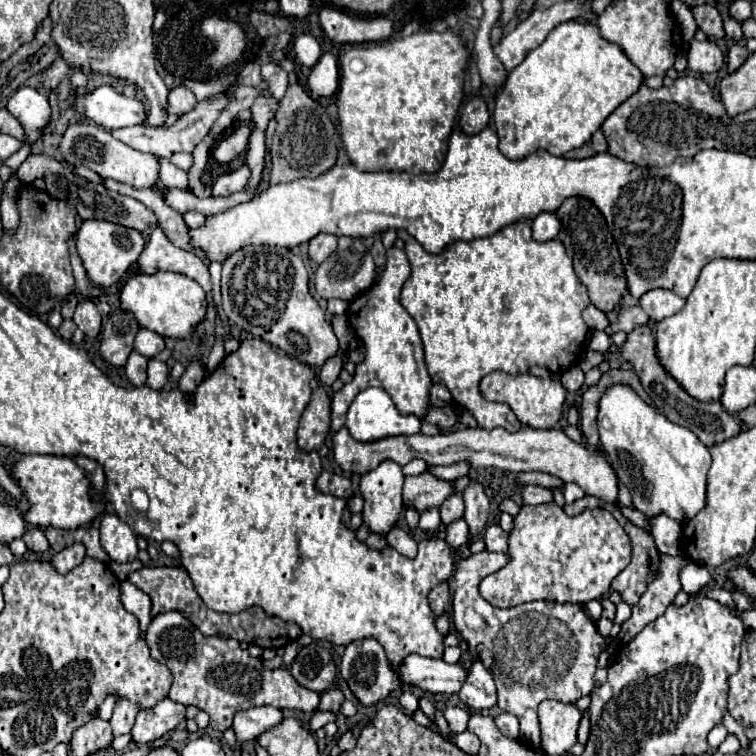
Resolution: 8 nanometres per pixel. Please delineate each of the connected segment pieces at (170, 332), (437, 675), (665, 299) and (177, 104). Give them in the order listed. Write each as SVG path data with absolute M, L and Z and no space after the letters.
M156 272L156 274L136 274L132 276L122 292L120 302L124 310L130 310L142 328L158 332L166 338L190 338L194 330L204 322L208 300L206 292L192 278L176 272Z
M418 654L408 656L394 672L404 682L432 694L456 694L468 676L468 668L462 664L448 664L444 660L424 658Z
M650 290L640 298L640 306L644 308L644 312L650 316L652 322L660 322L676 312L680 312L684 308L686 300L676 296L672 290Z
M176 84L170 90L170 96L168 96L168 112L170 114L182 116L184 112L192 110L194 104L196 104L196 96L188 88L184 88L182 84Z

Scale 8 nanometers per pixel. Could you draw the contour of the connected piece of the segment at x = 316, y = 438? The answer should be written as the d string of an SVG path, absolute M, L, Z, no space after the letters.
M318 386L312 392L312 400L308 408L304 410L304 416L300 418L298 426L298 444L302 450L318 450L330 430L330 420L332 420L332 404L330 396L324 390L324 386Z

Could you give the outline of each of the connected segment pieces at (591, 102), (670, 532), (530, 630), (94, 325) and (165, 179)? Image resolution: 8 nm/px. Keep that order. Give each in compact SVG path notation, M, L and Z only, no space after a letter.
M574 20L564 22L556 26L548 34L548 38L508 74L506 86L496 98L494 126L500 138L500 152L510 160L520 160L530 156L538 148L544 148L554 156L580 148L592 138L592 134L602 126L602 122L624 100L628 100L628 96L638 92L642 82L642 72L632 64L632 60L628 60L628 56L618 44L608 42L600 36L600 28L596 28L596 24L580 24Z
M664 514L646 518L646 520L650 524L650 534L656 540L658 552L680 556L682 554L682 524Z
M484 550L456 564L456 572L452 578L452 584L456 584L454 600L452 600L452 610L454 610L452 622L458 634L468 642L470 650L476 650L482 664L490 670L498 688L500 710L514 714L520 720L520 738L532 746L538 746L540 744L540 728L538 728L538 716L536 716L538 704L548 698L564 704L574 704L578 698L588 696L594 690L594 672L600 656L602 636L598 634L596 624L590 618L586 618L584 608L580 604L556 604L556 602L536 600L508 610L490 606L478 594L478 586L488 572L498 570L500 564L506 564L508 560L510 560L508 554L496 554L496 552Z
M80 302L74 312L74 322L88 338L96 338L100 334L100 314L94 302Z
M160 160L160 182L166 188L188 190L188 174L184 170L176 168L174 164L170 164L168 160Z

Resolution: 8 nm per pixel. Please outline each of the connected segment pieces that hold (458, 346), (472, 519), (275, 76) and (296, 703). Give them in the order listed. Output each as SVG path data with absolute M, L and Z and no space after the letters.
M530 222L510 224L490 238L456 242L438 256L428 254L404 230L398 232L398 238L404 240L404 250L412 266L412 276L402 288L402 306L420 330L426 368L432 382L444 384L452 392L454 402L472 412L480 428L504 428L508 432L518 432L522 424L514 412L510 412L506 404L488 402L480 396L478 386L480 380L494 370L520 374L528 372L532 366L544 366L554 374L562 374L582 360L590 332L582 312L590 306L590 296L588 288L584 288L576 276L572 258L568 256L564 244L560 240L536 242L532 238Z
M470 480L470 484L464 490L464 504L466 504L466 512L464 512L464 520L470 526L470 536L474 538L476 534L480 534L486 526L486 518L488 518L488 496L484 492L484 486L478 480Z
M264 64L264 66L262 66L262 80L268 82L268 92L270 92L274 98L280 100L280 98L286 94L288 74L286 74L280 66Z
M164 612L152 618L146 634L146 644L156 662L164 664L172 674L172 686L168 698L184 706L196 706L210 714L210 726L214 730L226 730L232 726L232 716L238 710L254 706L274 706L280 710L316 712L320 694L300 688L288 668L268 670L262 658L252 658L238 640L222 636L202 636L180 612Z

